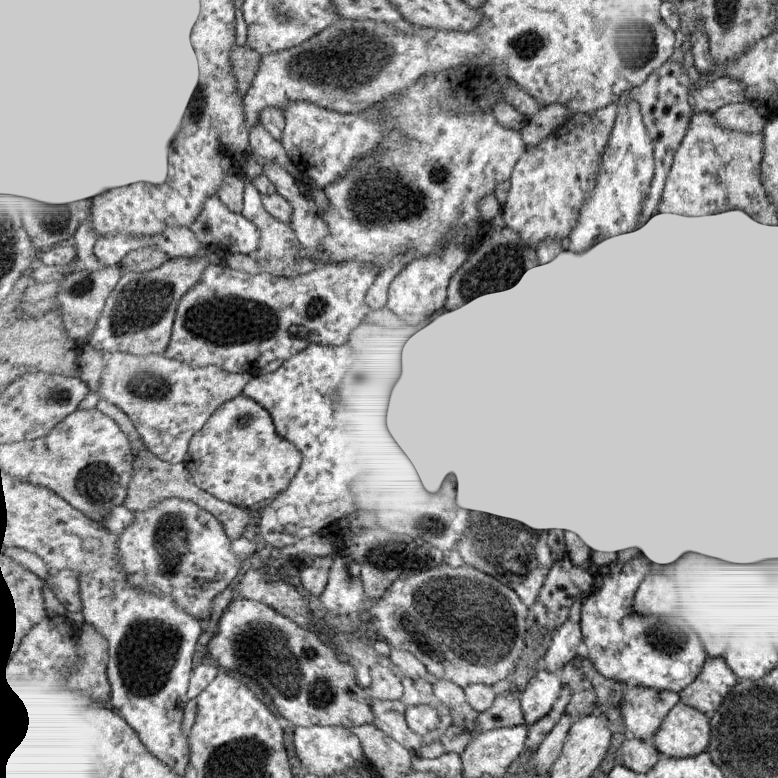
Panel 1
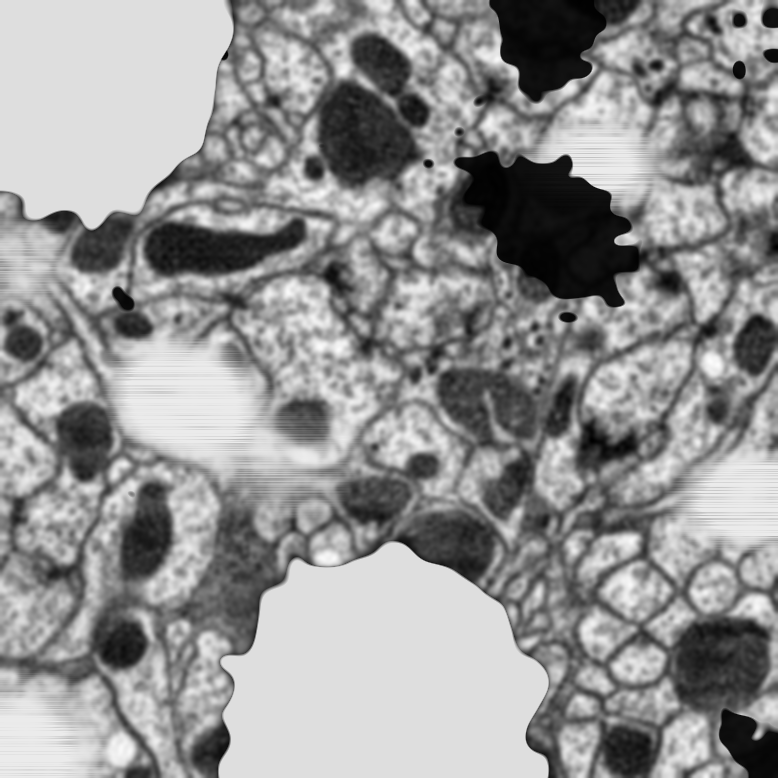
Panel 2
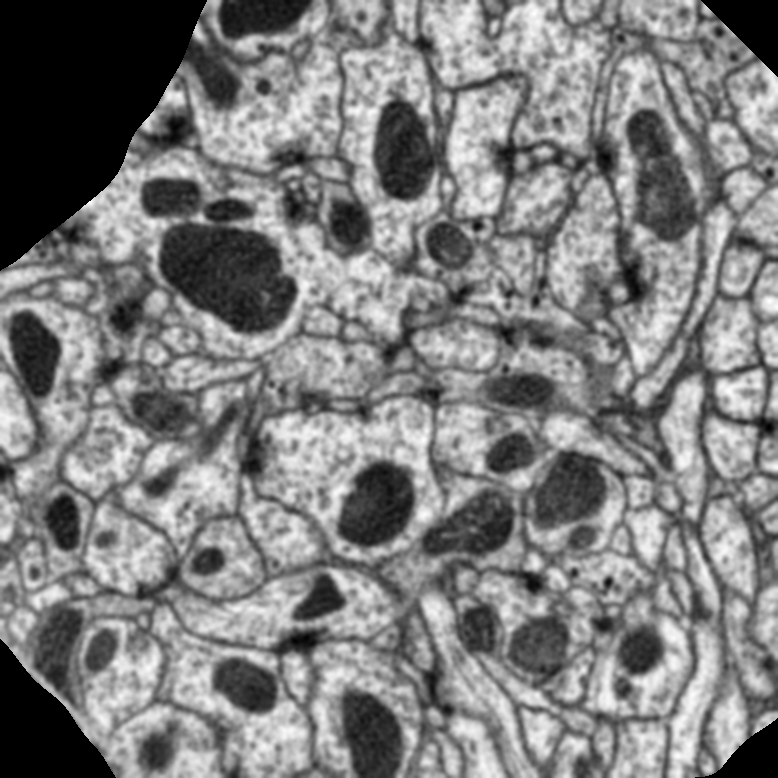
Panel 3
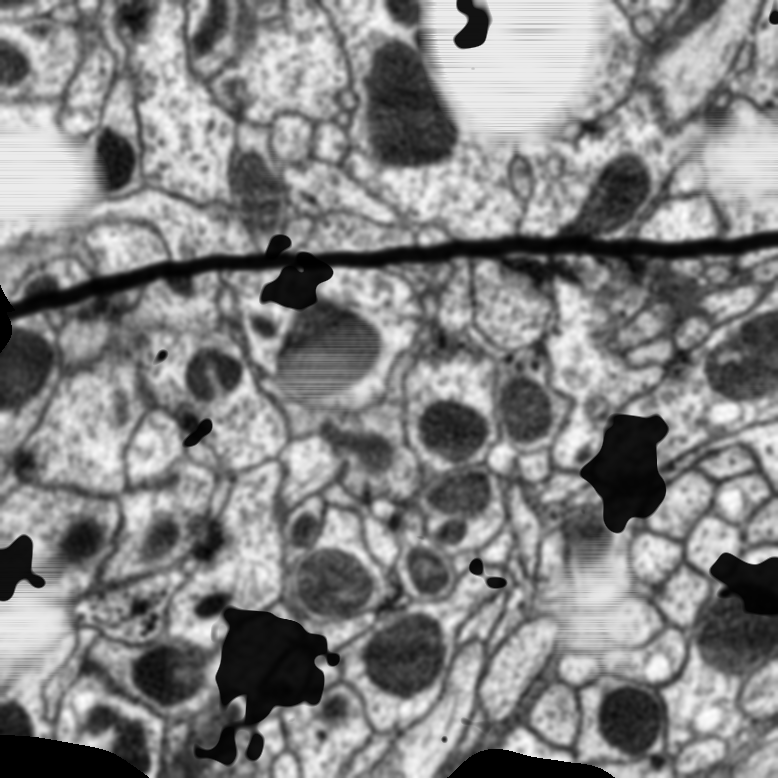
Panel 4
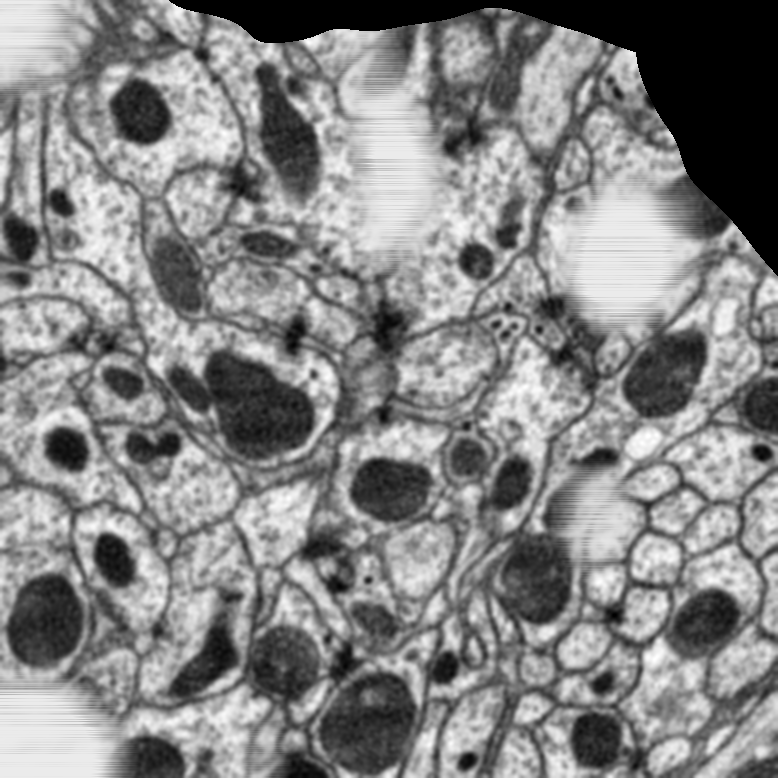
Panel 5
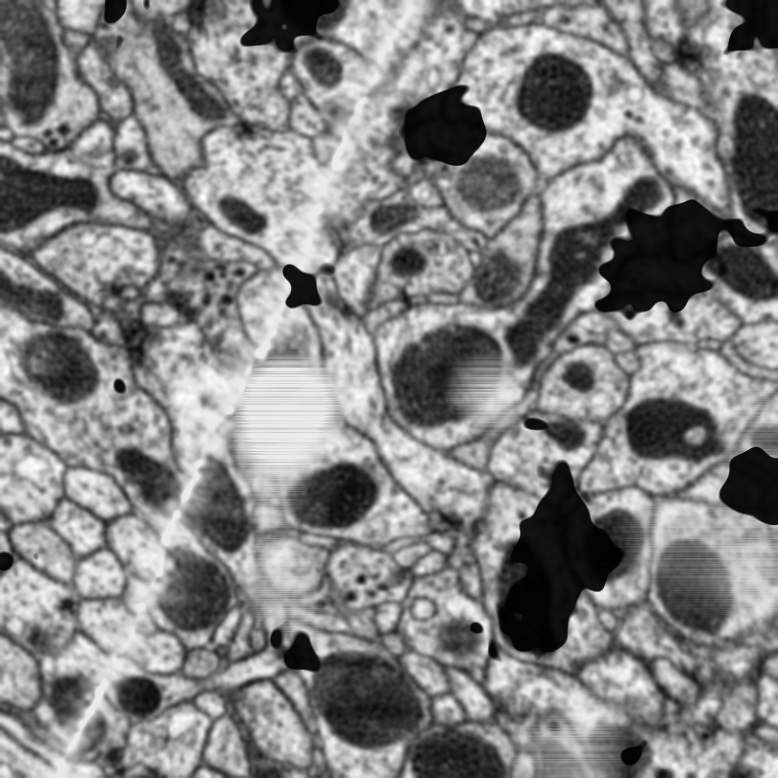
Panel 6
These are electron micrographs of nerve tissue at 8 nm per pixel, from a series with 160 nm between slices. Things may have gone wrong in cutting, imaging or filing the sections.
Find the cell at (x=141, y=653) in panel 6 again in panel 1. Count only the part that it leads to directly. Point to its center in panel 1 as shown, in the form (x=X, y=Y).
(x=686, y=733)

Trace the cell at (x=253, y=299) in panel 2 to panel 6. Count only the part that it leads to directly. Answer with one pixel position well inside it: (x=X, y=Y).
(x=437, y=375)

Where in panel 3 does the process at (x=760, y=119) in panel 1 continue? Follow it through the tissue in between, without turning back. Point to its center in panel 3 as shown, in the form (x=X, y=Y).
(x=404, y=5)

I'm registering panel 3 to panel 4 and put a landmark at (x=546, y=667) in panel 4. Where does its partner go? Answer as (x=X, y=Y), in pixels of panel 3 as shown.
(x=747, y=541)

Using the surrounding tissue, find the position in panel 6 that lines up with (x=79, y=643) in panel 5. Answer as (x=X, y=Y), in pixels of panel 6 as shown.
(x=670, y=616)

